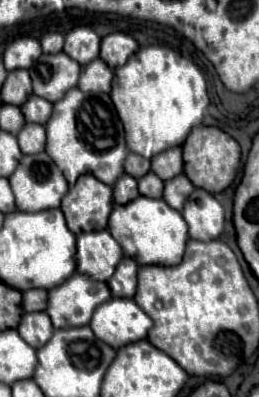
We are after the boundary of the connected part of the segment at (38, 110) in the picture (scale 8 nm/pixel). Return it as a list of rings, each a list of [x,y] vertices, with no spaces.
[[[30,95],[30,99],[22,105],[22,113],[26,117],[26,123],[38,123],[38,125],[44,125],[52,113],[52,103],[42,99],[42,97],[36,97],[36,95]]]

